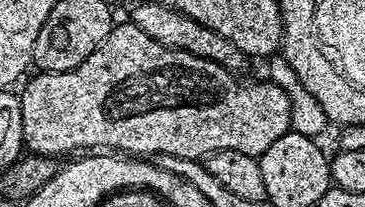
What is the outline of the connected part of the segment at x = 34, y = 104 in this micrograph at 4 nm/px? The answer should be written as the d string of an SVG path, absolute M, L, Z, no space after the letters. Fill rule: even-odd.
M132 21L125 23L118 22L113 31L104 39L75 69L70 71L51 71L48 73L34 74L34 79L25 87L25 92L20 92L21 116L23 117L23 133L21 134L24 146L32 154L52 156L53 147L62 147L65 151L73 151L76 147L89 147L85 149L108 149L113 153L124 153L129 157L156 157L159 155L178 155L187 159L204 160L206 157L214 155L216 151L226 151L235 149L239 153L260 156L279 137L283 137L291 129L291 101L287 101L287 93L279 89L274 83L262 81L262 83L241 84L234 72L228 71L210 59L201 59L198 55L193 55L189 51L178 51L172 47L159 45L159 41L151 41L143 29L139 29Z

